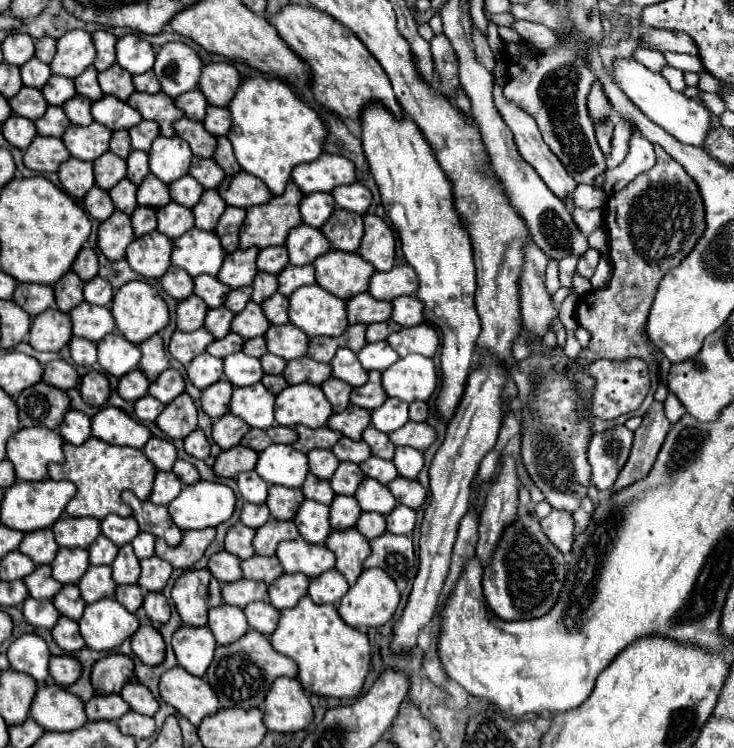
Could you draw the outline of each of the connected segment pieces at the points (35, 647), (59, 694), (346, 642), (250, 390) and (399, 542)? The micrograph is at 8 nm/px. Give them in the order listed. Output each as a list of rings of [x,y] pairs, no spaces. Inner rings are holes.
[[[37,634],[19,636],[7,650],[11,668],[17,672],[25,672],[33,676],[37,682],[47,680],[47,664],[49,664],[49,648],[45,640]]]
[[[53,682],[37,690],[31,704],[31,716],[41,728],[59,732],[81,728],[87,722],[83,702]]]
[[[303,596],[291,610],[281,610],[279,624],[271,634],[271,646],[297,662],[297,680],[301,686],[317,696],[355,698],[369,674],[369,640],[365,632],[347,626],[333,604],[315,604],[309,596]]]
[[[257,382],[253,386],[235,388],[229,410],[253,428],[271,428],[275,422],[273,400],[275,396],[261,382]]]
[[[385,532],[373,540],[371,556],[365,560],[365,568],[381,568],[385,570],[395,582],[405,582],[415,578],[415,554],[409,536],[397,536]]]

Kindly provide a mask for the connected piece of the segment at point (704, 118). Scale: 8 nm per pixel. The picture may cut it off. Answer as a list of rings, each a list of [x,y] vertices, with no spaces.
[[[627,58],[615,60],[613,62],[613,76],[619,80],[621,90],[627,94],[627,98],[643,114],[647,114],[649,120],[659,124],[665,132],[669,132],[671,136],[675,136],[683,144],[701,146],[701,148],[705,146],[709,130],[711,130],[711,112],[699,100],[691,100],[689,96],[683,96],[683,92],[671,90],[667,80],[663,80],[661,74],[651,72],[649,68],[645,68],[637,60],[627,60]]]

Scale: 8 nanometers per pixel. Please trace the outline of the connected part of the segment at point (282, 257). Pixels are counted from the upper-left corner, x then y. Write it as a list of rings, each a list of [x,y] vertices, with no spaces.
[[[271,246],[271,248],[263,248],[257,256],[257,268],[259,270],[283,270],[287,266],[289,258],[287,258],[287,250],[285,246]]]

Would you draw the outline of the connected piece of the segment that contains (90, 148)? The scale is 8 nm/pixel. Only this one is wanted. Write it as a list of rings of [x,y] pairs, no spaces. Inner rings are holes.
[[[93,122],[85,128],[69,126],[61,138],[73,158],[79,160],[95,160],[109,150],[111,130],[99,122]]]

